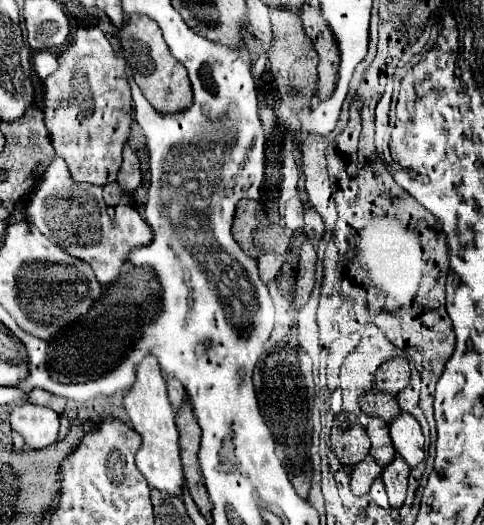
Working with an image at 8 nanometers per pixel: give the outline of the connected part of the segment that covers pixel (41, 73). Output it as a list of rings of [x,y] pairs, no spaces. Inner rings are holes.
[[[37,52],[33,56],[33,70],[39,78],[47,78],[57,70],[57,54],[55,52]]]

